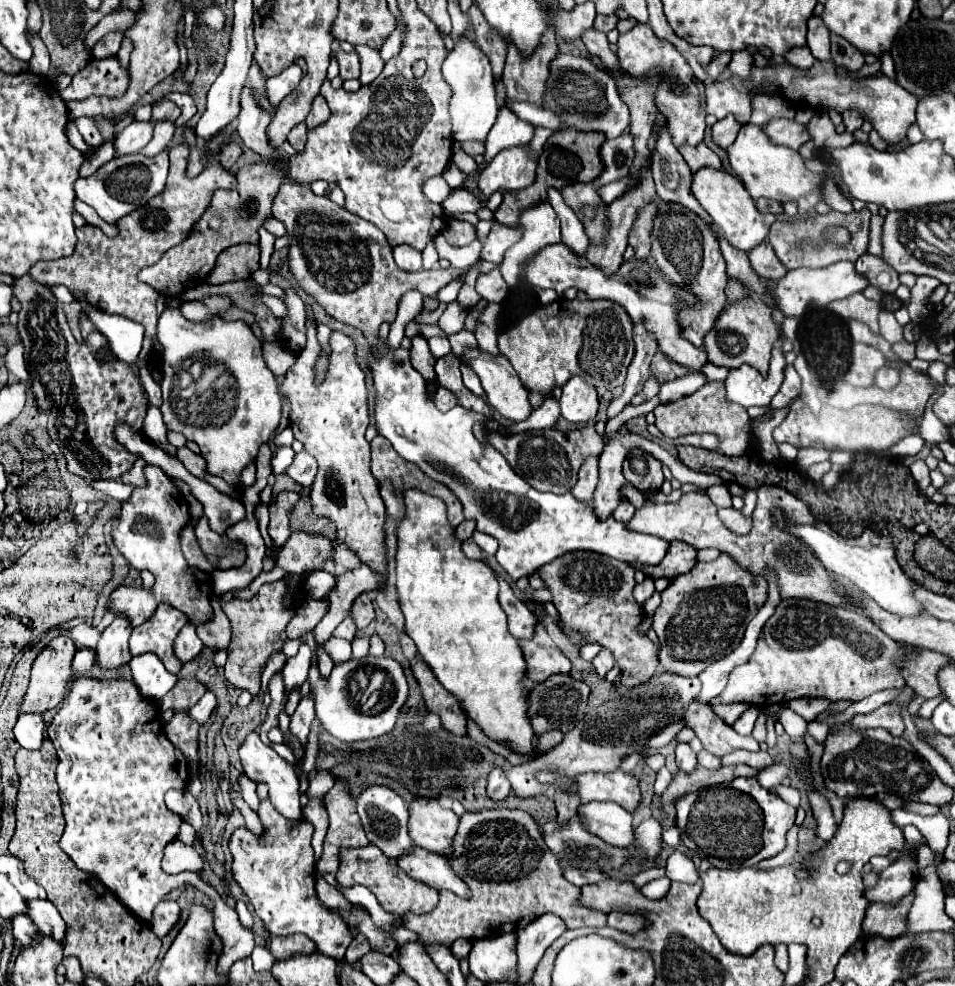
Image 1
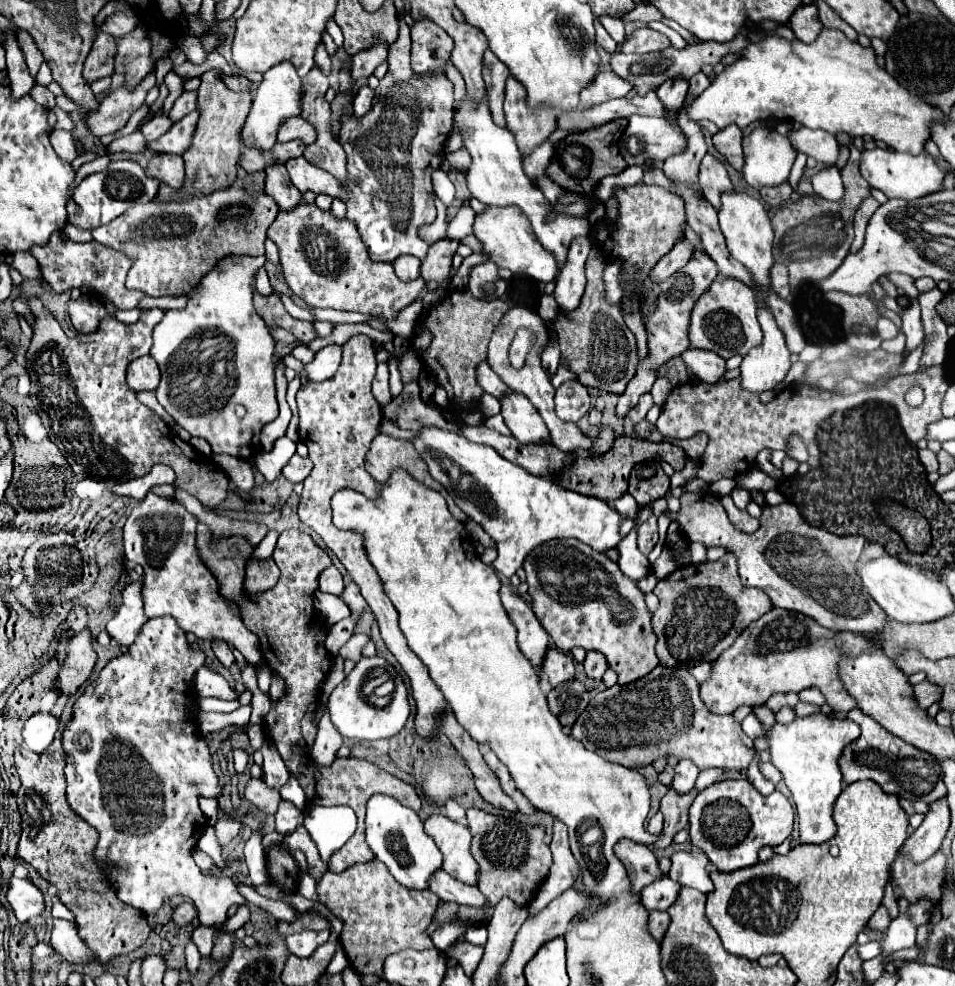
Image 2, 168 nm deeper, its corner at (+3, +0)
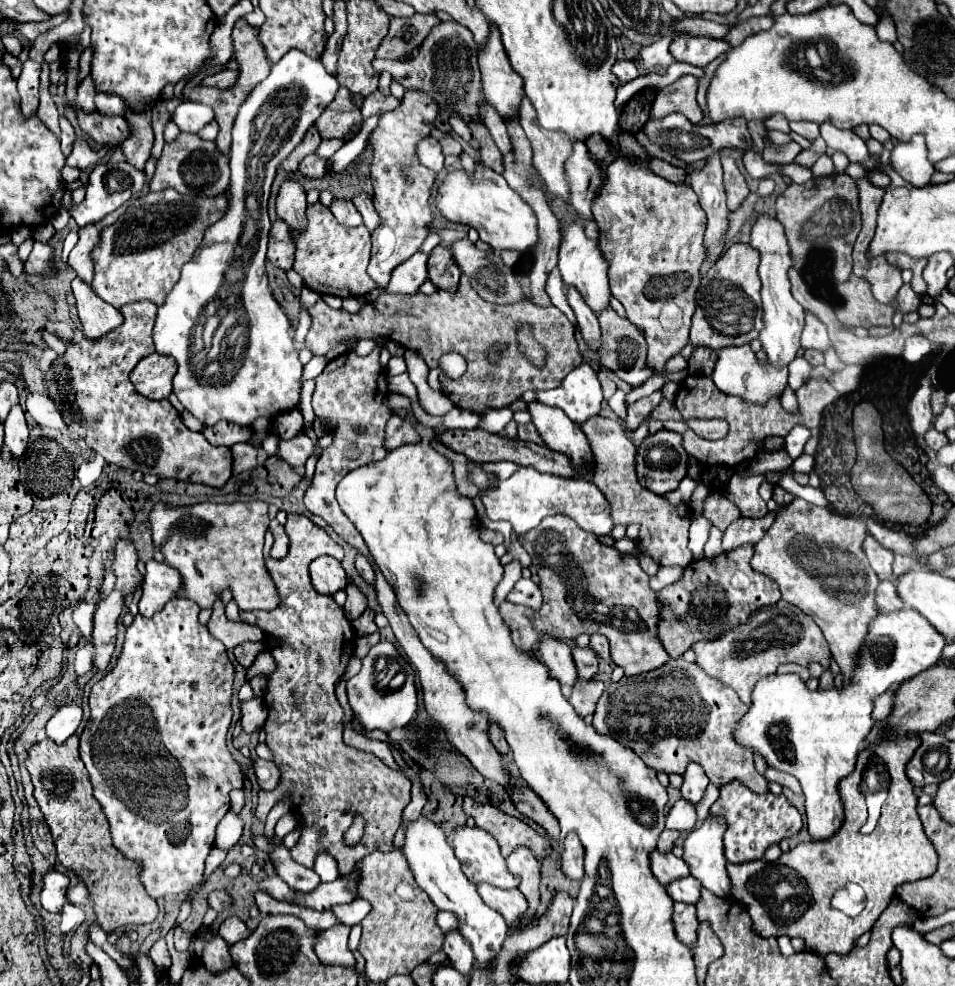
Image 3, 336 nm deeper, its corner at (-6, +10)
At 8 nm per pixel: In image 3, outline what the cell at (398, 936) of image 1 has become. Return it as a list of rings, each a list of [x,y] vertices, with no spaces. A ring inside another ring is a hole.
[[[418,818],[406,830],[406,844],[402,852],[408,858],[408,864],[412,868],[418,886],[430,896],[430,900],[438,906],[438,910],[452,912],[458,918],[460,924],[458,932],[468,940],[474,952],[474,964],[472,964],[474,970],[488,970],[490,962],[502,950],[508,926],[496,910],[490,910],[490,906],[486,906],[480,900],[476,886],[460,870],[460,862],[450,844],[446,842],[444,832],[432,820],[424,822],[422,818]]]

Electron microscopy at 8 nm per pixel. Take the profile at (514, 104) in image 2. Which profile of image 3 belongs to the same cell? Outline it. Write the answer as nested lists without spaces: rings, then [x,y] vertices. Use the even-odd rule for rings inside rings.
[[[526,96],[520,106],[520,126],[532,144],[534,168],[540,174],[544,186],[548,186],[548,194],[564,198],[564,202],[570,206],[570,186],[564,176],[564,164],[572,154],[572,142],[562,132],[540,128],[536,122],[536,112]]]

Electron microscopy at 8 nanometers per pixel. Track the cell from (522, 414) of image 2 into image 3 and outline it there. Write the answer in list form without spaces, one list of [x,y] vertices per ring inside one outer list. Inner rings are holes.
[[[530,402],[528,412],[550,450],[566,454],[572,462],[576,462],[576,468],[594,462],[592,450],[588,450],[588,438],[584,438],[584,432],[560,408]]]

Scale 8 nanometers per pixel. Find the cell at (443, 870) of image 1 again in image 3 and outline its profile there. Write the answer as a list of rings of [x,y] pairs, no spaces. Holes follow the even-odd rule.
[[[480,884],[478,894],[490,908],[502,914],[502,918],[508,922],[508,928],[528,928],[538,920],[538,914],[532,914],[532,918],[524,918],[524,914],[528,912],[528,902],[520,890],[502,890],[496,886]]]

